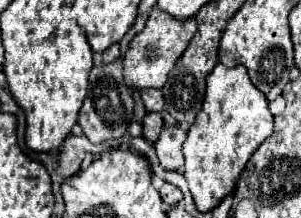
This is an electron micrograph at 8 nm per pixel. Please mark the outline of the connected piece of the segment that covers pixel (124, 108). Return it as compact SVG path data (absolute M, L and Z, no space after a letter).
M138 16L136 22L132 24L132 28L126 32L126 36L120 40L120 52L122 52L120 58L110 62L110 64L98 64L90 72L88 94L86 94L82 112L78 116L78 124L82 126L82 130L90 138L90 142L94 142L94 144L100 144L100 142L110 140L110 138L120 138L132 122L134 98L132 98L132 92L126 86L124 76L122 76L122 60L124 60L124 52L128 50L130 40L136 36L136 32L140 32L144 28L144 24L146 24L146 16Z

